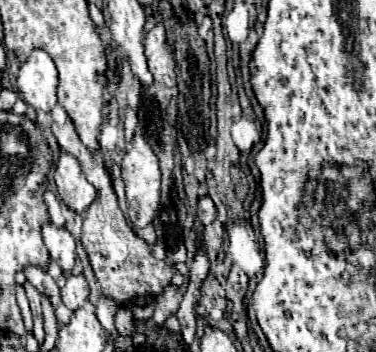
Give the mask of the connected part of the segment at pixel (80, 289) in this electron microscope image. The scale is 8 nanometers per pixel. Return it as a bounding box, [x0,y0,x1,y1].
[62,276,88,310]

